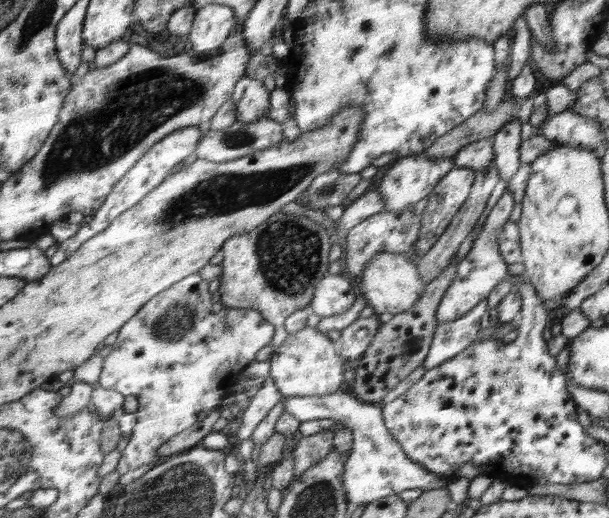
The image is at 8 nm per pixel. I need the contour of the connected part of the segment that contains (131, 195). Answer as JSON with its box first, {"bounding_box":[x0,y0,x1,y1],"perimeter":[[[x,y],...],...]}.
{"bounding_box":[52,126,201,267],"perimeter":[[[189,126],[184,129],[176,130],[175,133],[168,134],[167,137],[162,138],[157,144],[153,145],[149,152],[145,153],[139,161],[133,165],[133,168],[129,170],[128,176],[121,181],[115,189],[113,189],[112,194],[105,201],[105,204],[99,210],[99,213],[94,215],[93,220],[90,223],[82,224],[78,233],[72,238],[59,244],[60,249],[52,257],[52,264],[54,267],[63,265],[69,258],[73,257],[78,251],[84,249],[84,246],[90,242],[93,238],[96,238],[99,234],[105,233],[105,230],[112,225],[113,221],[121,217],[122,214],[128,212],[132,206],[139,204],[141,200],[151,193],[153,188],[157,188],[163,180],[167,180],[167,176],[171,174],[171,170],[183,162],[197,146],[201,138],[201,132],[197,126]]]}

